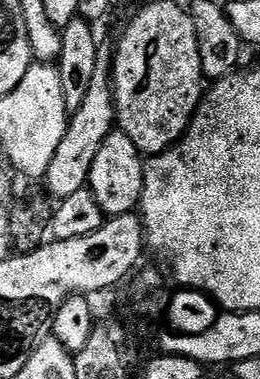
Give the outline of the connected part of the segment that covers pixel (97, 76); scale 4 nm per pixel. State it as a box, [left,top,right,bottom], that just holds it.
[44,43,116,199]

